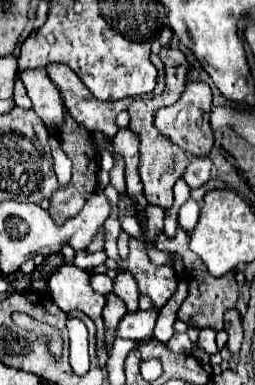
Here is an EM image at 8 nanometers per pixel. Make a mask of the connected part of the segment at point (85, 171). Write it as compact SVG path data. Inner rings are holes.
M64 110L64 122L58 128L58 138L60 138L62 150L72 160L72 178L66 186L60 186L52 194L48 212L56 222L64 222L64 220L76 216L84 208L84 202L90 198L90 194L96 190L96 186L98 186L96 174L98 174L98 168L100 168L100 152L98 152L96 144L92 142L92 134L88 130L84 130L84 126L80 126L66 110Z

